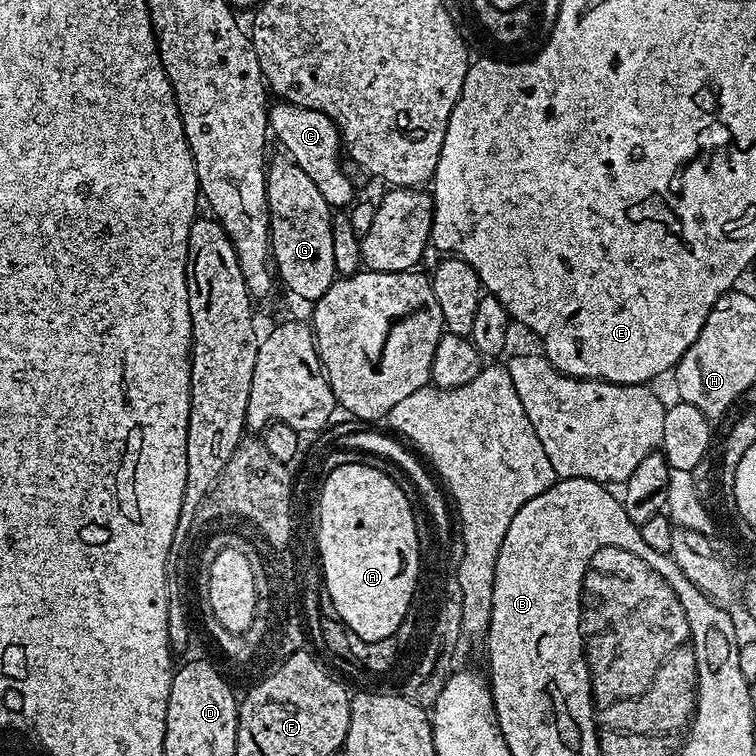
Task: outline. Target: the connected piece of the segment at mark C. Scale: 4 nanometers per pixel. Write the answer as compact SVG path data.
M276 102L268 110L268 127L274 140L288 151L285 152L287 159L295 162L308 175L310 182L318 186L318 191L322 193L322 198L326 198L329 206L340 210L353 203L357 195L356 188L340 165L340 156L342 160L340 132L329 116L318 110L310 110L306 106Z

